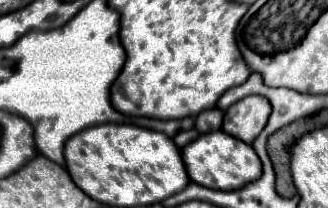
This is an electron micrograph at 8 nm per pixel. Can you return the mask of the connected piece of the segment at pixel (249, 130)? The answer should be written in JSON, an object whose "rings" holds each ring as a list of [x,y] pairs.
{"rings":[[[249,95],[233,103],[223,117],[223,131],[231,133],[247,143],[253,143],[255,137],[265,129],[273,107],[267,97]]]}

